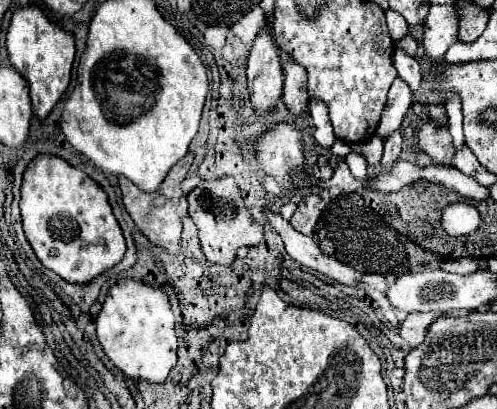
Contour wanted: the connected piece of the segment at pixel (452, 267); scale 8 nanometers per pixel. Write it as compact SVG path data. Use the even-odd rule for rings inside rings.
M461 257L461 259L447 259L443 261L443 267L451 273L461 273L461 275L471 275L475 271L479 271L479 263L475 257Z

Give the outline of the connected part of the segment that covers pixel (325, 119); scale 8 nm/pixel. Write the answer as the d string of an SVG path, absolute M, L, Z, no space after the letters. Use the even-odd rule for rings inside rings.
M309 99L309 115L311 115L314 125L313 137L315 141L323 149L329 150L337 138L329 115L327 115L325 103L321 103L319 99Z

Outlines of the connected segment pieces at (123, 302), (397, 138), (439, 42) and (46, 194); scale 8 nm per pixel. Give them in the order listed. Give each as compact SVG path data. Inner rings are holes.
M123 279L111 285L103 309L97 315L97 335L103 345L107 357L129 377L145 379L149 383L163 383L169 371L177 363L177 335L175 335L175 317L169 307L169 297L163 293L161 287L147 285L143 281Z
M397 129L393 137L385 139L385 151L383 151L383 159L381 159L381 165L385 169L391 169L393 163L399 159L399 153L401 153L401 145L403 145L403 137L401 137L401 131Z
M431 5L425 21L423 47L425 53L433 59L441 59L445 51L457 41L459 17L453 5Z
M41 153L23 173L21 217L27 241L41 263L71 283L89 283L125 255L125 239L105 191L65 159Z

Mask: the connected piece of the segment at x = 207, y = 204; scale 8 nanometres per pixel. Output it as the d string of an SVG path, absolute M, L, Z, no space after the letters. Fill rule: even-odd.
M233 177L209 179L201 181L189 195L189 217L197 225L199 243L205 259L217 265L231 265L235 261L235 251L239 247L255 247L263 239L263 227L255 219L251 219L249 209L241 199L241 191Z

